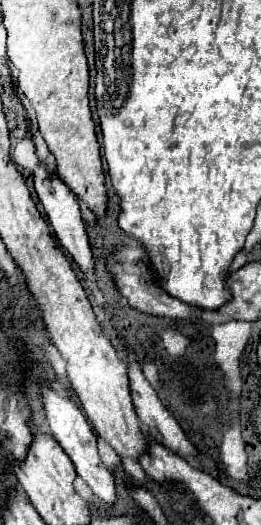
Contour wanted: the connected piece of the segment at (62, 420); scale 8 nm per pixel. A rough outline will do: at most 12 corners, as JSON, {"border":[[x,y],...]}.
{"border":[[42,388],[52,436],[104,504],[116,504],[92,426],[76,400]]}

